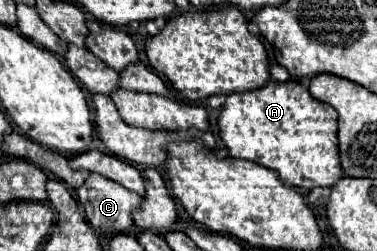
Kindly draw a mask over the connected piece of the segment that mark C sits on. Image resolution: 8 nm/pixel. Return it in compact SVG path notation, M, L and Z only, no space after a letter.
M90 174L76 192L86 220L94 228L108 232L130 232L134 228L130 214L140 206L140 194L124 190L124 186L116 186L116 182L108 182L98 174Z

